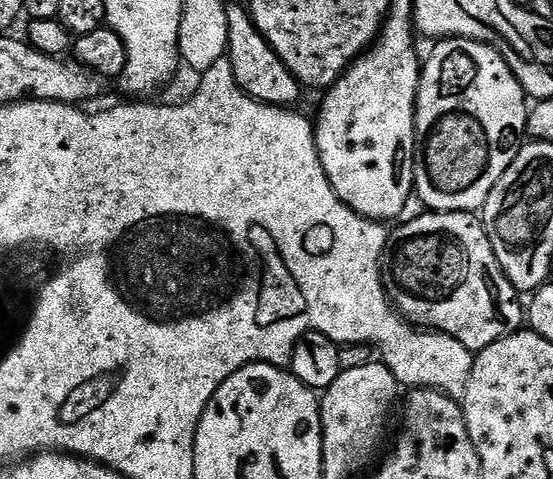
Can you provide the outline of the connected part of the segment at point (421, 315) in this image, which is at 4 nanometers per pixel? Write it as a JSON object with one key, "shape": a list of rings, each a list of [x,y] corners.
{"shape":[[[435,211],[417,215],[414,219],[406,218],[402,227],[393,227],[385,253],[381,256],[381,282],[385,285],[385,294],[389,296],[389,302],[409,320],[410,323],[421,329],[432,329],[441,331],[444,335],[455,337],[462,345],[471,352],[479,352],[487,345],[499,341],[504,335],[514,335],[522,330],[523,324],[527,319],[527,311],[523,306],[522,296],[517,288],[511,285],[511,281],[501,272],[501,267],[497,264],[495,253],[491,249],[491,241],[485,232],[485,224],[481,222],[476,214],[467,211]]]}

